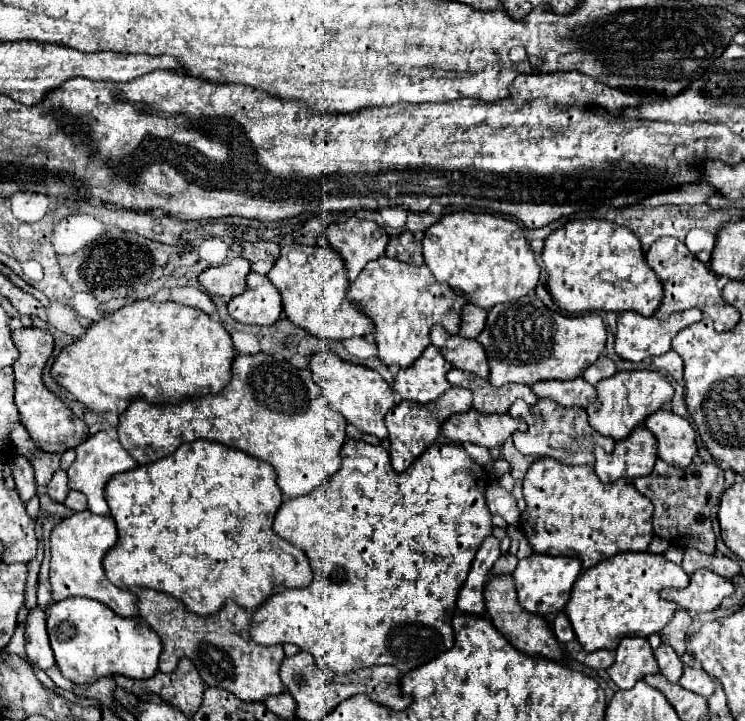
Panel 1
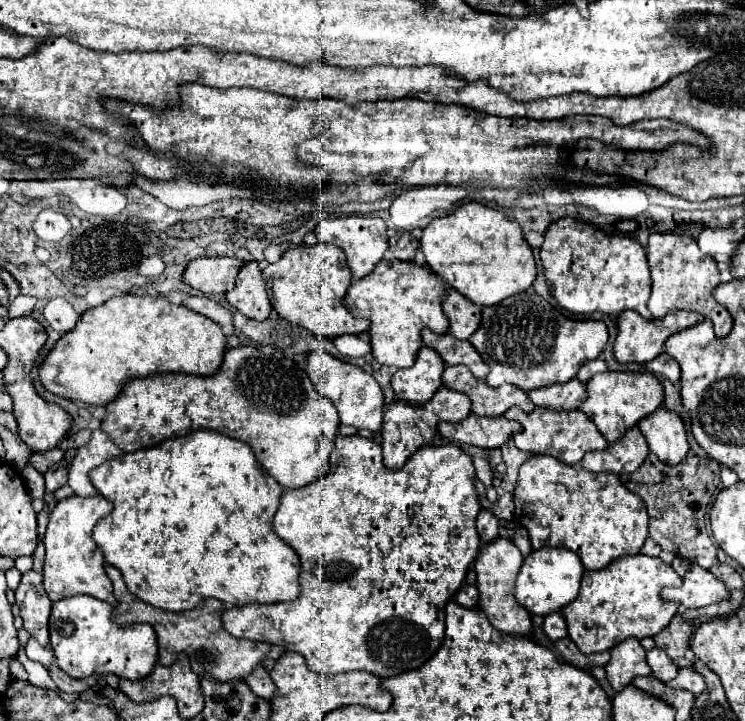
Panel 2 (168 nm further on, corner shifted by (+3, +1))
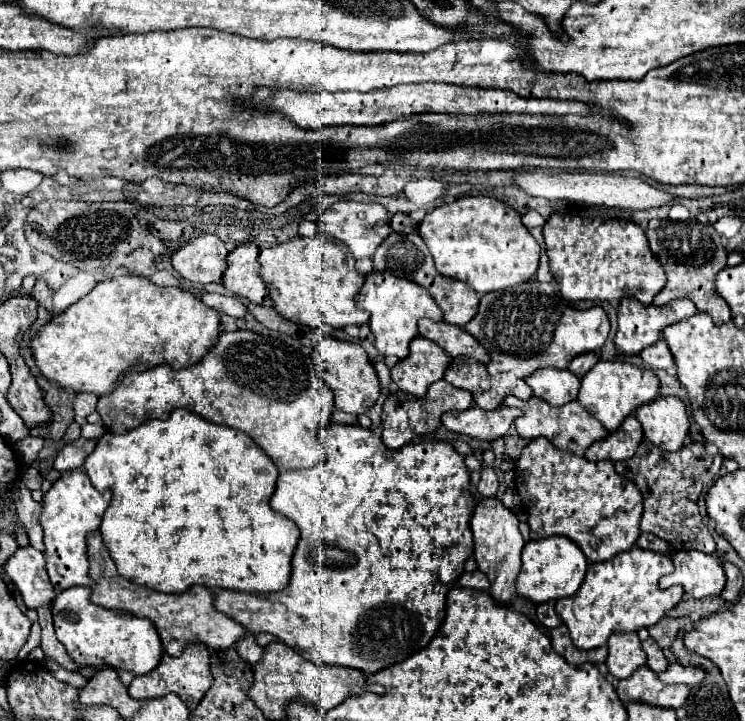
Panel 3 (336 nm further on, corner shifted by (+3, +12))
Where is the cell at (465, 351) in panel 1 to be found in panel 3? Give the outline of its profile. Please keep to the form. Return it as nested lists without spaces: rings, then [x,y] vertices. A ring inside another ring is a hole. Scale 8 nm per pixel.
[[[420,320],[418,322],[418,330],[424,338],[434,340],[440,348],[446,350],[446,354],[450,354],[452,358],[456,356],[470,356],[482,364],[486,364],[490,360],[490,356],[486,354],[486,350],[480,346],[480,342],[470,336],[464,328],[460,326],[452,326],[442,322],[434,322],[434,320]]]

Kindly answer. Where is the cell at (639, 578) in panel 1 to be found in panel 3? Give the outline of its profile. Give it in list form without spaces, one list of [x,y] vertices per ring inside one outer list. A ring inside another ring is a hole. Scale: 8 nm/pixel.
[[[636,546],[606,562],[590,564],[586,580],[576,596],[556,602],[556,612],[568,626],[574,646],[580,650],[592,650],[604,646],[614,632],[636,632],[654,626],[682,600],[684,594],[680,585],[664,590],[658,588],[658,580],[670,572],[674,572],[674,566],[668,556]]]

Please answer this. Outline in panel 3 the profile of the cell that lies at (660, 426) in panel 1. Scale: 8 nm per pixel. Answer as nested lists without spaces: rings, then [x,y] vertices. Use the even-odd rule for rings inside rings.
[[[658,396],[650,404],[640,406],[634,412],[634,416],[640,420],[640,424],[644,428],[644,438],[650,440],[654,446],[658,446],[662,450],[668,450],[668,452],[674,452],[674,450],[684,446],[684,438],[688,436],[690,422],[688,422],[686,406],[678,396]]]

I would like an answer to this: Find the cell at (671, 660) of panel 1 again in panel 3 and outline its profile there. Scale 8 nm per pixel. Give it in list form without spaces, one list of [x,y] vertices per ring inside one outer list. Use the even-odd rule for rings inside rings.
[[[648,638],[642,642],[642,650],[646,652],[646,666],[652,670],[652,672],[664,672],[668,668],[668,660],[664,658],[662,650],[658,648],[658,644]]]

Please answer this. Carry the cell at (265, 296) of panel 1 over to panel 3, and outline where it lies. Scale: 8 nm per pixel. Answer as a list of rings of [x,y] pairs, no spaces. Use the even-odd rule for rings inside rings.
[[[244,242],[228,252],[228,268],[222,276],[222,284],[236,296],[244,296],[254,304],[262,304],[268,296],[266,284],[258,274],[258,252],[254,242]]]

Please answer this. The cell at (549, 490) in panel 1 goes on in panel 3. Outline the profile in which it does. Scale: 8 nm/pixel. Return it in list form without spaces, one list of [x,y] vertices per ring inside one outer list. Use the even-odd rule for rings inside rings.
[[[532,440],[520,454],[516,462],[516,490],[522,500],[522,508],[528,514],[530,538],[538,540],[544,536],[566,536],[574,540],[590,562],[604,562],[618,552],[630,550],[640,536],[642,518],[642,494],[638,488],[614,472],[612,460],[590,462],[584,456],[574,456],[572,452],[562,452],[554,448],[548,440]]]

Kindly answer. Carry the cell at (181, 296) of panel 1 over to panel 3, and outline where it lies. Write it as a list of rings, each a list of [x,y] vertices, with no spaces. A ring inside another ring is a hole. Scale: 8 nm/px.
[[[202,294],[202,302],[210,308],[214,308],[216,312],[224,312],[232,318],[242,318],[248,310],[246,306],[234,298],[234,296],[222,296],[222,294]]]

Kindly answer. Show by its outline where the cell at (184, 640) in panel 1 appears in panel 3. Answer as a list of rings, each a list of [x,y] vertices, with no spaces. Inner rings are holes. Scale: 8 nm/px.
[[[98,532],[88,534],[88,562],[90,562],[88,574],[94,580],[94,584],[90,586],[92,588],[90,600],[102,608],[124,610],[124,612],[132,612],[134,616],[146,616],[148,620],[152,620],[152,624],[156,626],[156,630],[160,634],[164,650],[170,654],[172,652],[180,654],[182,646],[186,646],[186,640],[202,642],[212,650],[226,650],[238,638],[242,638],[246,634],[244,626],[240,626],[238,622],[224,616],[222,612],[218,612],[212,606],[214,594],[206,586],[192,586],[190,590],[186,590],[182,594],[162,594],[162,592],[154,592],[150,588],[138,586],[138,584],[118,576],[116,566],[114,566],[110,554],[106,552]]]

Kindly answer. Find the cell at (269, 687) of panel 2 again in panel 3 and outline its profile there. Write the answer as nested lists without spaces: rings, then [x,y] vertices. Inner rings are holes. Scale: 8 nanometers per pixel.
[[[246,632],[246,636],[242,640],[238,640],[238,644],[234,644],[234,648],[240,654],[240,658],[252,666],[258,664],[258,660],[262,658],[262,652],[264,652],[264,648],[260,648],[256,644],[256,638],[250,632]]]

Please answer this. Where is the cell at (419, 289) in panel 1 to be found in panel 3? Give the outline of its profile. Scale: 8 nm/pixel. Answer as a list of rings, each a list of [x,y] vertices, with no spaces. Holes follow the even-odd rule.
[[[370,272],[356,296],[356,304],[358,308],[370,312],[370,330],[376,336],[376,348],[382,356],[406,358],[410,352],[410,342],[418,334],[418,320],[442,320],[442,310],[422,286],[412,280],[396,278],[390,272]]]

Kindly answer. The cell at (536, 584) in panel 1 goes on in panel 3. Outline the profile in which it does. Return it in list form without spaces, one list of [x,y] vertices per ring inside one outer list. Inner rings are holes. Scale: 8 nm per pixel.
[[[548,536],[542,540],[530,540],[522,550],[522,568],[516,576],[516,592],[518,596],[534,604],[570,598],[578,592],[580,584],[584,582],[586,568],[588,568],[588,560],[584,552],[570,538]]]

